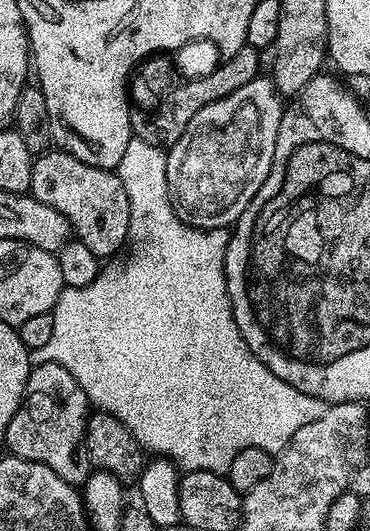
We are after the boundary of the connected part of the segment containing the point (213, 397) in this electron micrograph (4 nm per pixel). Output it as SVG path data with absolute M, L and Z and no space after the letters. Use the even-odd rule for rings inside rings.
M135 137L126 145L126 149L122 152L122 161L118 161L114 170L122 181L122 189L126 191L129 201L128 239L136 248L129 253L125 263L116 263L113 267L101 266L94 281L90 281L86 286L65 286L50 312L54 321L54 329L50 332L50 341L46 341L46 345L42 345L37 351L31 352L30 358L33 364L57 363L62 365L66 369L66 373L70 373L70 377L74 377L74 381L78 381L78 385L82 385L89 404L95 410L105 411L118 417L118 421L122 421L122 425L126 425L126 429L130 429L130 433L134 433L138 445L144 448L145 452L156 457L171 459L180 469L224 473L227 472L228 463L234 457L234 453L238 453L238 449L257 447L269 453L283 451L294 437L294 433L298 429L302 429L302 425L310 425L310 421L318 421L322 404L318 397L310 397L306 393L294 389L294 385L282 381L282 377L270 373L270 369L253 353L250 345L246 345L246 341L234 321L232 302L228 296L226 273L224 272L229 228L215 227L207 231L205 235L205 232L190 226L189 223L181 223L177 220L176 213L172 210L172 202L168 197L168 187L164 184L164 157L165 152L161 148Z

